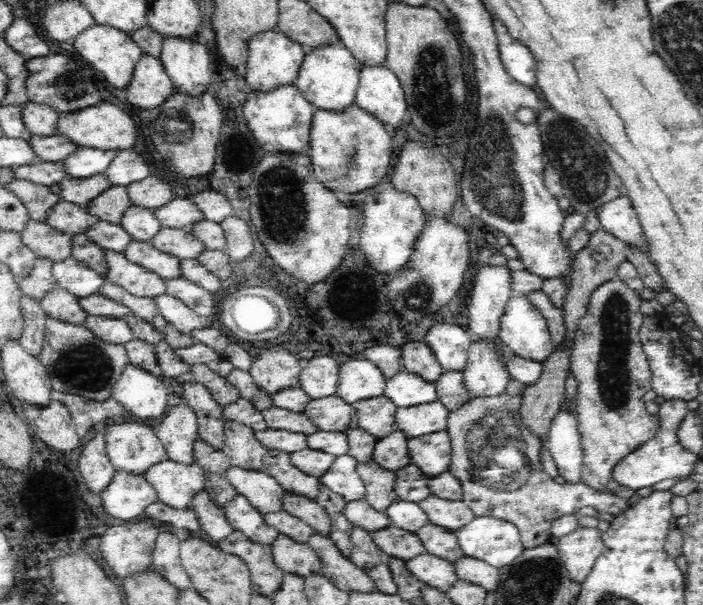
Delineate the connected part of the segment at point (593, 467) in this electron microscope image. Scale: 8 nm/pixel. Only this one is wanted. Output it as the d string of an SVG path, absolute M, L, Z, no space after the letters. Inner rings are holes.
M614 278L604 284L598 285L594 292L590 295L589 305L586 314L579 320L578 330L574 333L574 344L572 345L572 352L570 353L570 373L576 377L578 381L578 396L579 396L579 412L578 412L578 432L582 434L582 448L584 448L583 463L581 466L581 482L588 484L590 488L601 489L602 492L609 490L612 485L613 468L620 462L627 454L634 452L644 442L651 440L658 432L660 415L650 414L646 410L646 404L642 401L644 395L652 389L652 374L647 363L647 356L643 351L641 339L639 338L639 330L643 323L643 314L640 311L640 303L642 302L640 294L633 291L619 278Z

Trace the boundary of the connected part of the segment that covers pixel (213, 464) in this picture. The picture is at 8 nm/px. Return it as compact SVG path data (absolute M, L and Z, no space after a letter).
M199 437L194 440L194 457L205 472L205 491L220 508L237 495L235 488L225 478L232 465L223 449L214 449Z

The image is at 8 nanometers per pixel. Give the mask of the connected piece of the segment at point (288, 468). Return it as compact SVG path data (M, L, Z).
M268 449L262 470L278 481L285 491L300 493L317 501L319 478L302 472L281 449Z

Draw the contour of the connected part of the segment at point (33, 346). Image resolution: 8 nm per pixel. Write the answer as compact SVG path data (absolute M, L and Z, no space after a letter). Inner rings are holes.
M23 296L20 306L25 324L21 336L18 338L24 349L38 357L45 336L46 316L45 309L33 297Z

